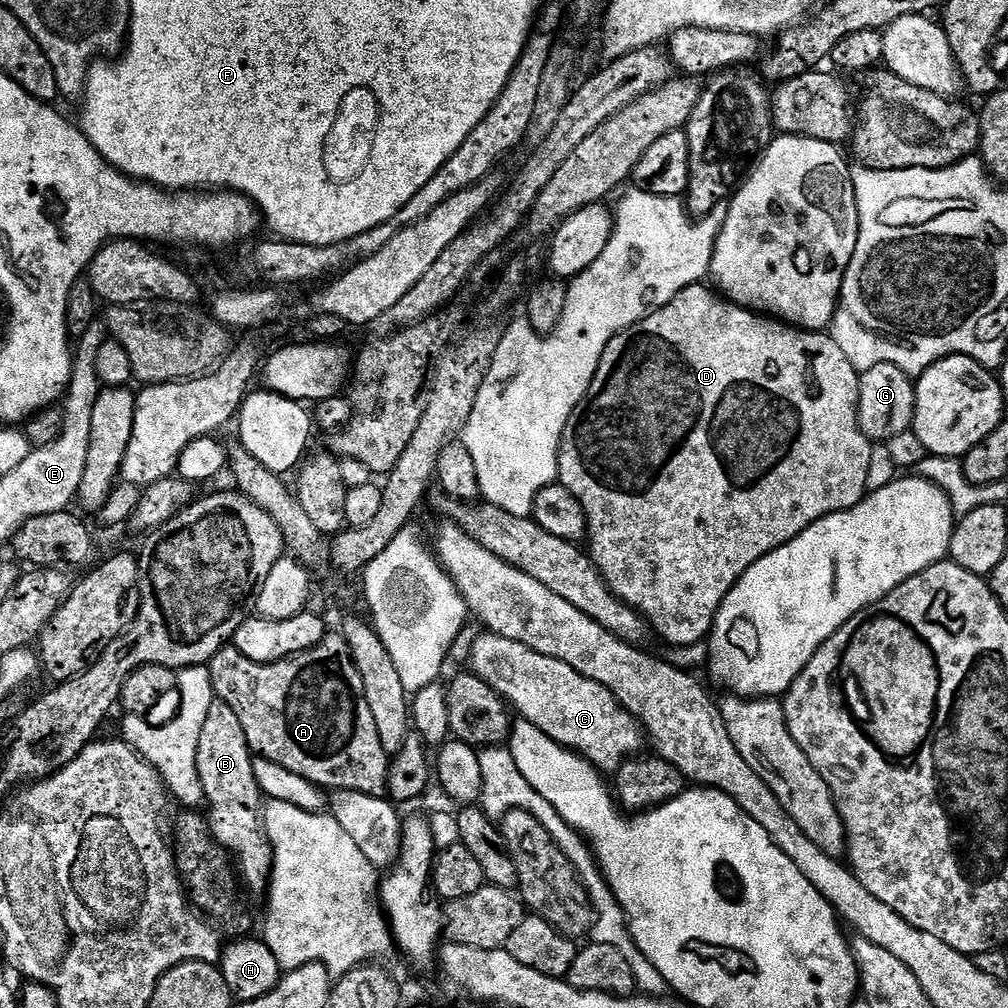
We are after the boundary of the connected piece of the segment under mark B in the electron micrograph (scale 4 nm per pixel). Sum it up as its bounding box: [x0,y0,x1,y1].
[196,699,272,893]

